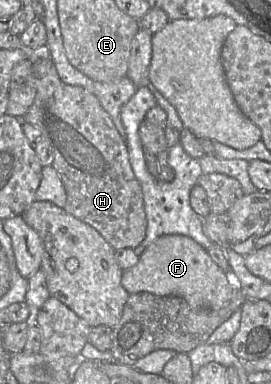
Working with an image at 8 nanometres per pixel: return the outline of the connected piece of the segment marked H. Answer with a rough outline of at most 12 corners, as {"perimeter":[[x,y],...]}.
{"perimeter":[[32,63],[22,117],[52,143],[64,210],[115,250],[147,228],[127,143],[98,98]]}

